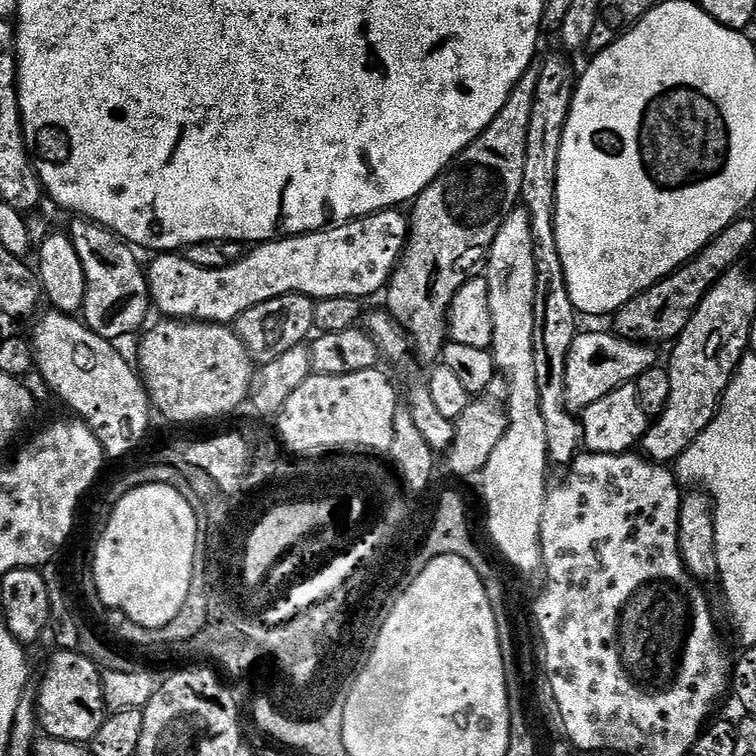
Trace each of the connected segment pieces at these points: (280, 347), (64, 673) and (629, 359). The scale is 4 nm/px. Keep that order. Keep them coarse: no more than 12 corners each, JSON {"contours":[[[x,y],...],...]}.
{"contours":[[[311,296],[258,302],[234,321],[257,365],[313,335]],[[56,650],[34,695],[44,736],[88,744],[106,715],[101,669]],[[581,331],[566,362],[573,414],[657,367],[657,349]]]}

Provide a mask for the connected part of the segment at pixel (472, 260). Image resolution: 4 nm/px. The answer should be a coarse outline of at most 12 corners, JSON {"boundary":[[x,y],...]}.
{"boundary":[[540,68],[411,205],[386,308],[428,366],[521,203]]}

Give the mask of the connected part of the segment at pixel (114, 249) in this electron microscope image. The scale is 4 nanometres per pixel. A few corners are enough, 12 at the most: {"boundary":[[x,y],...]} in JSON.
{"boundary":[[92,220],[70,235],[86,270],[84,323],[113,342],[153,302],[133,245]]}

